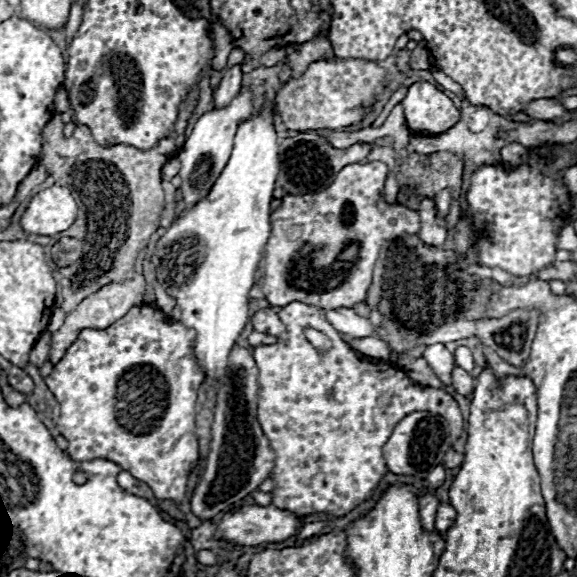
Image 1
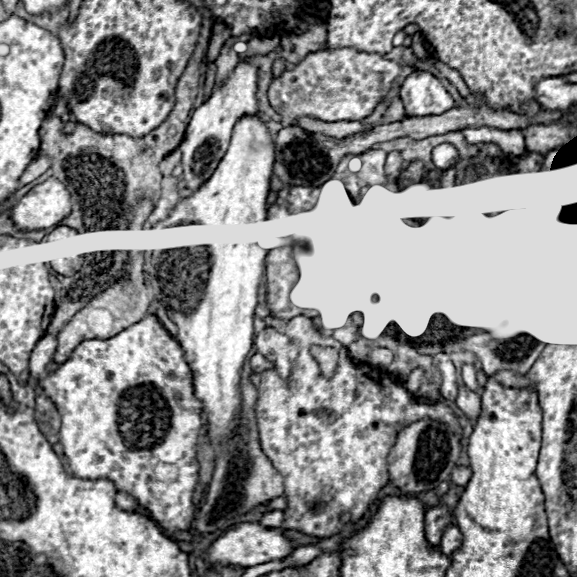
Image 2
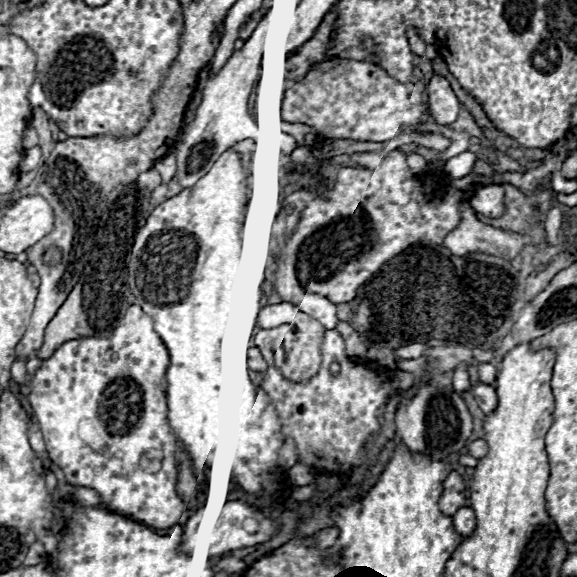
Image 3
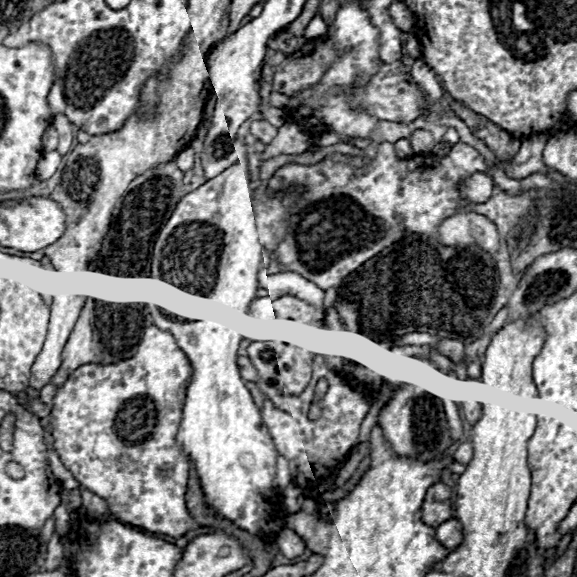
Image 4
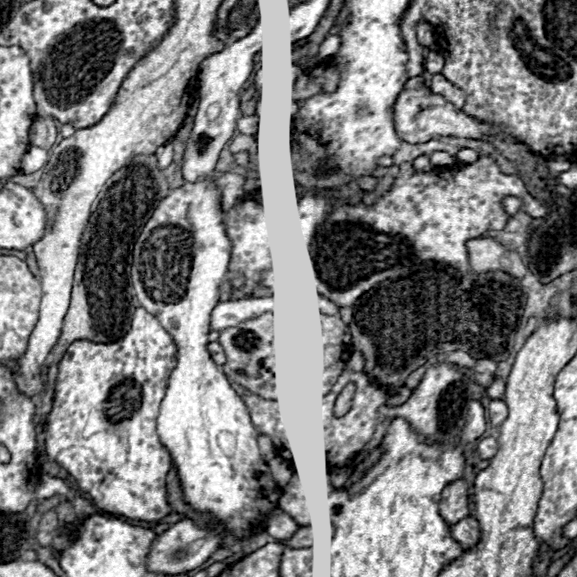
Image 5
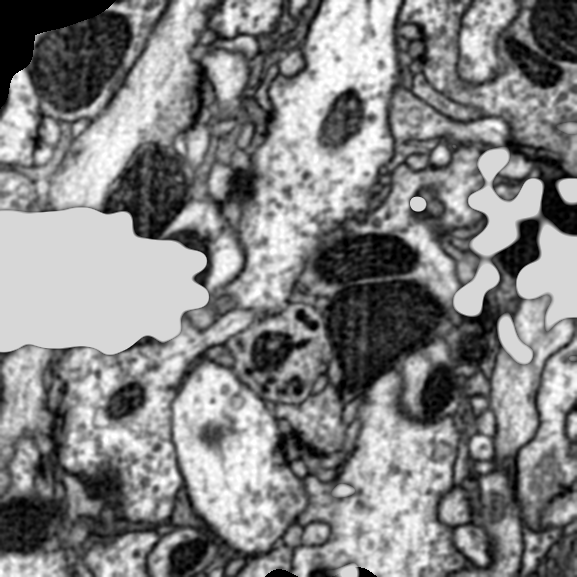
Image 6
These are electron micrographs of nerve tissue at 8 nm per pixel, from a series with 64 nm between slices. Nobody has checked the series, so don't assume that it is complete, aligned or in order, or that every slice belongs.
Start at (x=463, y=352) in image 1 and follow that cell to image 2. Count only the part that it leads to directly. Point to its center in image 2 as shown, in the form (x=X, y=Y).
(x=468, y=372)

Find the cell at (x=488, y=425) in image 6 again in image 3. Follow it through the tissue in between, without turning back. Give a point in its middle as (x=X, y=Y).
(x=487, y=398)

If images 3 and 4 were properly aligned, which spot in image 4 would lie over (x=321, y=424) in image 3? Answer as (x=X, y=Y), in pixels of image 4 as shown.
(x=307, y=433)

